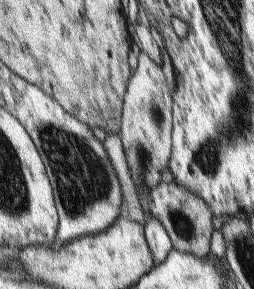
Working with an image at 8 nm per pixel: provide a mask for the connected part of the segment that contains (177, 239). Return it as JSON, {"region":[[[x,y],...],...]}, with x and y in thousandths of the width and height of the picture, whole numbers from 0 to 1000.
{"region":[[[697,630],[642,633],[591,657],[591,744],[622,758],[654,792],[677,851],[713,872],[744,872],[787,893],[811,893],[827,869],[827,806],[835,806],[835,737],[819,702],[776,671],[744,661]]]}

